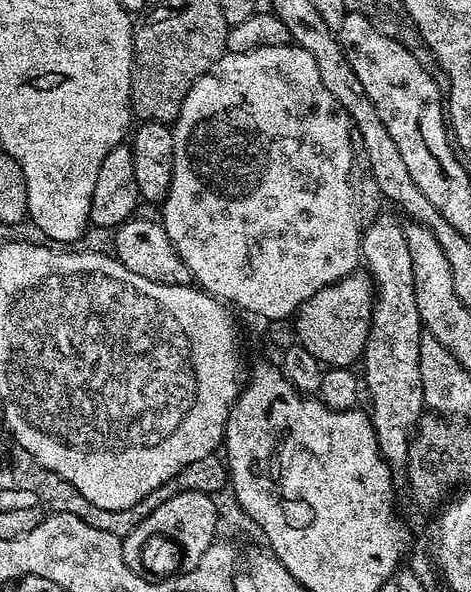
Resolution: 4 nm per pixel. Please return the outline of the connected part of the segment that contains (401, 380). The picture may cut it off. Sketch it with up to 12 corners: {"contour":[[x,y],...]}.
{"contour":[[390,213],[366,224],[374,284],[361,358],[383,458],[425,411],[413,257]]}

